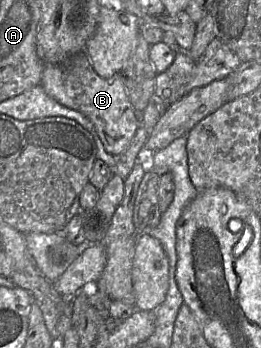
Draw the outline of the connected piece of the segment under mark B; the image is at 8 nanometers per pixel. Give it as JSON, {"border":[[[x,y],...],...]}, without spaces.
{"border":[[[83,49],[61,63],[45,64],[41,85],[51,98],[91,120],[108,153],[119,156],[128,148],[138,129],[138,112],[127,95],[122,72],[108,79],[100,77]]]}

